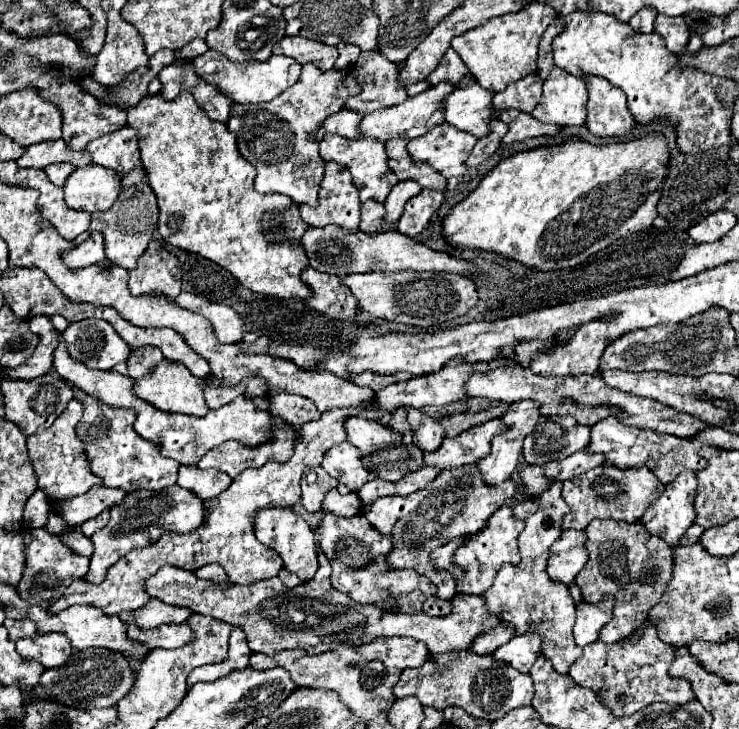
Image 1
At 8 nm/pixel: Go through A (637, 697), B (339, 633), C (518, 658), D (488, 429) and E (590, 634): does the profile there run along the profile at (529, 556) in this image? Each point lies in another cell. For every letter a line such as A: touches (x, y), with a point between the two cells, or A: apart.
A: touches (575, 661)
B: touches (488, 610)
C: touches (533, 634)
D: apart
E: touches (573, 627)

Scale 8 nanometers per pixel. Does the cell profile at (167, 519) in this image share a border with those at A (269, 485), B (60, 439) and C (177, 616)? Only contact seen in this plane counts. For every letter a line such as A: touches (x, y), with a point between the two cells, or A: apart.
A: touches (149, 545)
B: apart
C: apart

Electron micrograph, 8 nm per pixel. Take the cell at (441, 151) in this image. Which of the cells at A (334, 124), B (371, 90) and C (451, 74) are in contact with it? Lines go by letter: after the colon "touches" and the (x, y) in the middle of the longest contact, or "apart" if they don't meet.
A: apart
B: apart
C: apart

